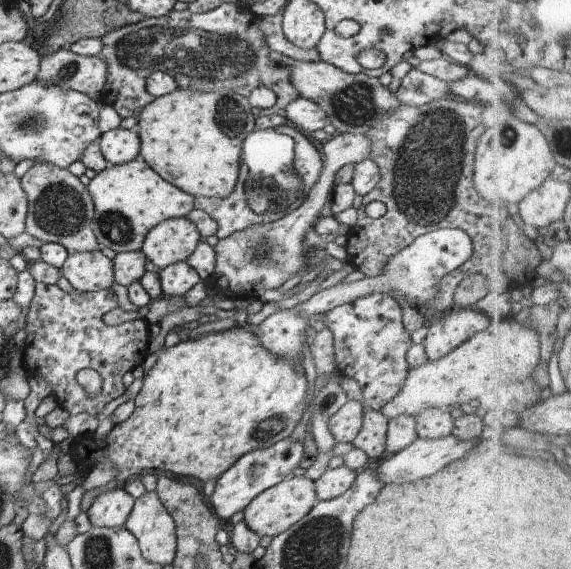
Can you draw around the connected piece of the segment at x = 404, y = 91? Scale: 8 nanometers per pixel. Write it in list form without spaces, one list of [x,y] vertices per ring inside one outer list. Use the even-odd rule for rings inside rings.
[[[411,68],[402,78],[395,96],[401,104],[416,108],[435,100],[441,100],[448,94],[452,95],[450,85],[446,81],[431,74],[426,74],[419,68]]]

